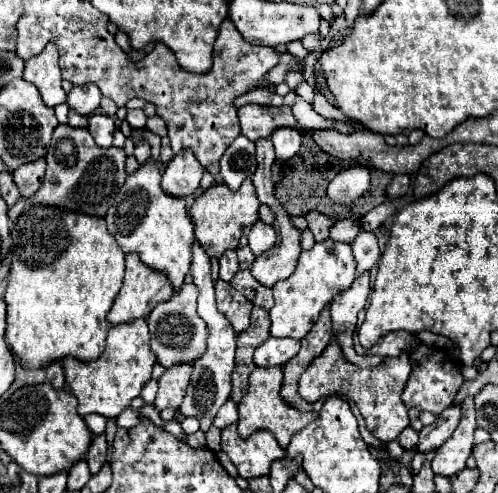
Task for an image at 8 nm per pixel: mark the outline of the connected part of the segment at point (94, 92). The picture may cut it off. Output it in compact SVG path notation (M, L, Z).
M84 84L84 86L74 86L68 92L66 104L70 110L82 114L82 116L92 116L92 112L96 112L100 108L100 90L96 88L96 84Z

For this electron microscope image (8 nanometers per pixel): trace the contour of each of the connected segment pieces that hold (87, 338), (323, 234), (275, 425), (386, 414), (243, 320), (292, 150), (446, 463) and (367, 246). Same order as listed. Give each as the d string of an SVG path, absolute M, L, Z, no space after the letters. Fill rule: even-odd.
M38 206L38 208L30 208L28 212L24 212L18 222L12 226L12 266L10 266L10 274L8 274L8 288L6 288L6 344L12 350L12 354L18 358L18 362L24 368L44 368L50 362L56 362L60 358L72 356L80 362L90 362L96 360L102 352L104 352L104 342L106 342L106 334L110 324L106 322L106 314L114 304L116 294L122 288L122 280L124 280L124 252L122 248L116 244L116 240L112 238L112 234L106 230L106 222L104 218L94 218L94 216L86 216L86 214L78 214L78 212L66 212L66 210L58 210L58 208L48 208L48 206Z
M310 212L306 218L308 218L310 230L312 230L312 234L314 234L314 238L316 238L318 242L330 236L330 228L332 228L334 222L336 222L336 218L328 218L328 216L320 214L320 212Z
M256 366L250 374L248 380L248 392L242 396L240 404L238 404L238 434L242 438L248 438L252 432L256 430L268 430L274 434L274 438L278 440L278 444L282 448L288 446L290 438L300 432L306 424L310 424L312 420L316 420L316 412L300 412L290 408L282 396L280 396L280 386L282 386L282 368L280 366L268 366L268 368L260 368Z
M334 340L324 350L324 354L320 354L300 376L298 394L302 400L306 400L310 404L322 400L322 398L328 398L332 394L350 398L358 406L360 414L364 416L368 430L378 440L390 442L390 440L396 440L398 434L410 424L408 408L402 402L402 390L404 390L404 384L408 382L408 376L410 376L410 360L408 360L406 352L402 352L396 358L386 358L376 368L358 368L342 358L342 350L340 350L338 342Z
M222 280L216 282L216 304L218 304L218 310L232 324L236 334L244 332L250 326L252 302L240 292L236 292L228 282L222 282Z
M278 128L278 130L274 130L270 140L274 144L278 160L288 160L288 158L296 156L302 146L302 134L294 128Z
M468 396L462 402L462 418L454 434L436 450L432 460L434 474L454 476L466 466L466 458L474 446L474 430L476 430L476 412L474 412L474 398Z
M360 232L356 236L356 240L350 244L354 260L356 260L356 276L362 276L366 272L370 272L378 258L380 258L380 248L378 248L378 240L372 232Z

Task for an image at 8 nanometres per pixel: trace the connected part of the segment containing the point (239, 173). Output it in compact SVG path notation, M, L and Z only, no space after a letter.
M238 136L220 158L220 172L224 184L236 192L242 180L256 172L256 146L244 136Z

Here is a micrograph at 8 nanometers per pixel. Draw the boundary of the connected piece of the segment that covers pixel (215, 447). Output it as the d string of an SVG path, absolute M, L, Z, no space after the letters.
M212 426L206 432L206 447L213 452L219 452L221 450L221 430Z

